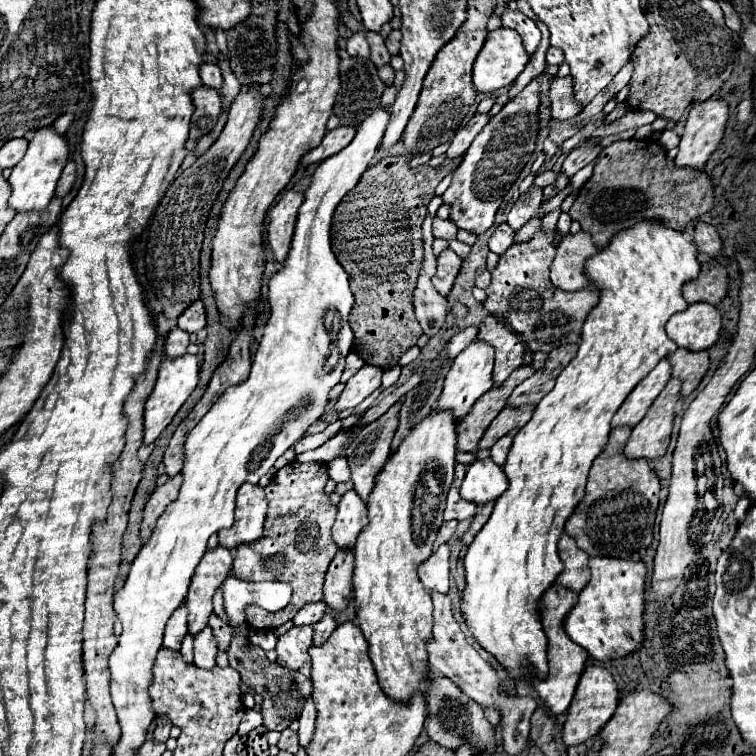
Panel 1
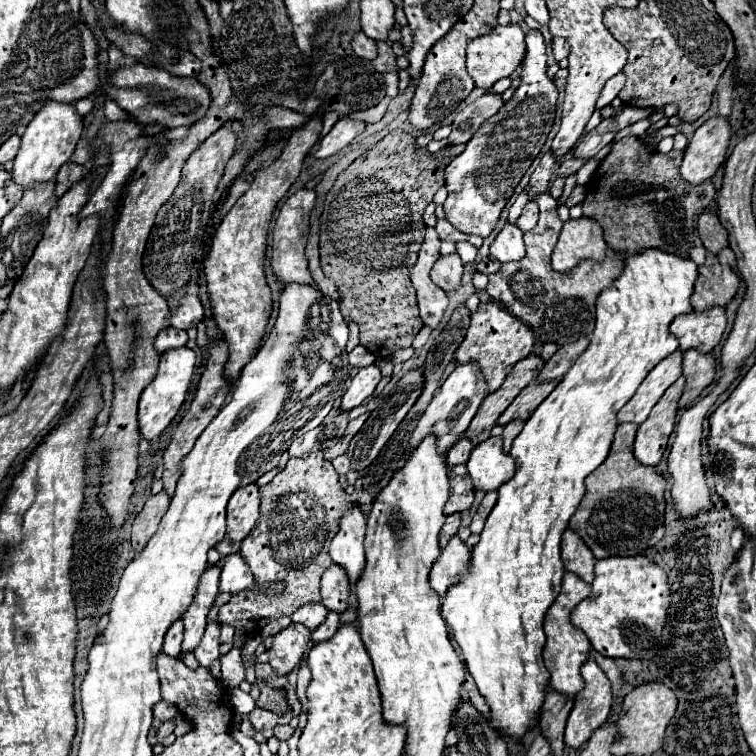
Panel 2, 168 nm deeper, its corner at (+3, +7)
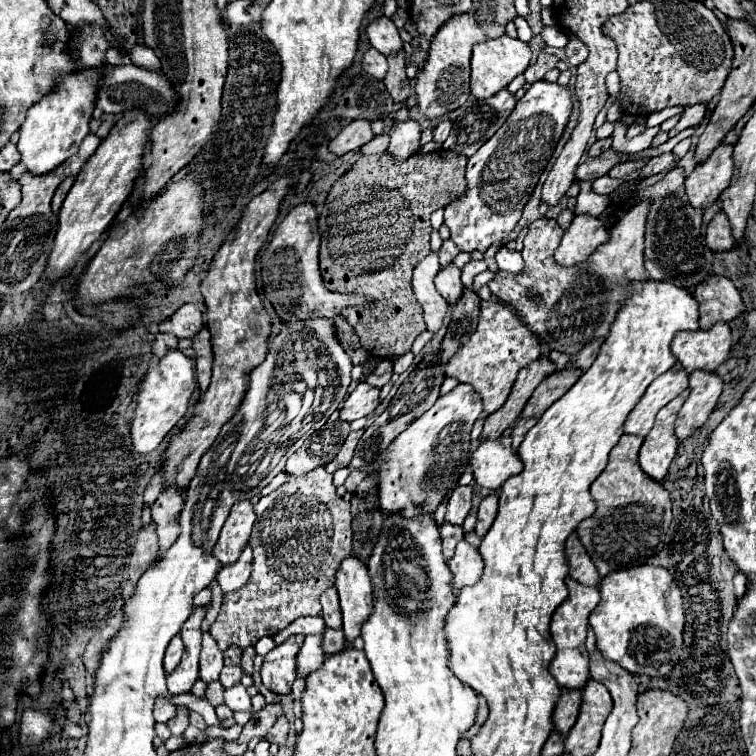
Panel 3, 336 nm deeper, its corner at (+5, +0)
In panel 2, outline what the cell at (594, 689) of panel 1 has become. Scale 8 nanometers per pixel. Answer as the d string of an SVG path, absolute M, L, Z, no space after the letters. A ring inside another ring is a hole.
M590 659L588 663L584 663L582 667L582 677L584 677L584 689L576 695L576 701L574 701L574 709L568 717L568 723L566 723L566 735L564 735L564 741L568 747L574 747L574 749L580 749L592 735L594 729L598 729L610 715L610 705L612 705L612 687L610 687L610 681L606 677L606 673L596 665L594 659Z

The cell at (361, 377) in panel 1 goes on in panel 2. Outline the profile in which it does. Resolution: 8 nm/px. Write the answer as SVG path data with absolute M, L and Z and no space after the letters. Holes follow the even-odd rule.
M376 365L362 367L362 369L356 373L356 377L352 379L348 391L346 391L344 397L342 397L342 405L340 405L342 411L350 411L350 409L362 405L362 403L374 393L380 377L382 377L382 375L380 375L380 369L378 369Z

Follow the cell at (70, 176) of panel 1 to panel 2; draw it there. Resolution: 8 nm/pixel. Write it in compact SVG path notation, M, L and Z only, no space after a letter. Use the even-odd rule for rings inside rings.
M66 163L58 175L56 175L56 197L62 197L66 193L66 189L70 189L74 183L78 183L84 177L84 167L76 165L76 163Z

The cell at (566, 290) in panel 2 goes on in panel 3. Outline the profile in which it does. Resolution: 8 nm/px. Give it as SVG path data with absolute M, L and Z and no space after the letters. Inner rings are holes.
M640 202L622 214L610 232L608 244L598 246L586 262L572 268L560 268L554 262L554 252L560 245L564 230L552 218L538 218L530 224L524 240L524 270L518 274L498 272L496 278L488 282L488 288L500 302L510 304L522 322L552 350L576 356L584 344L606 336L610 320L614 320L614 306L618 308L622 296L626 296L622 288L630 280L648 278L642 256L646 214L648 202Z

